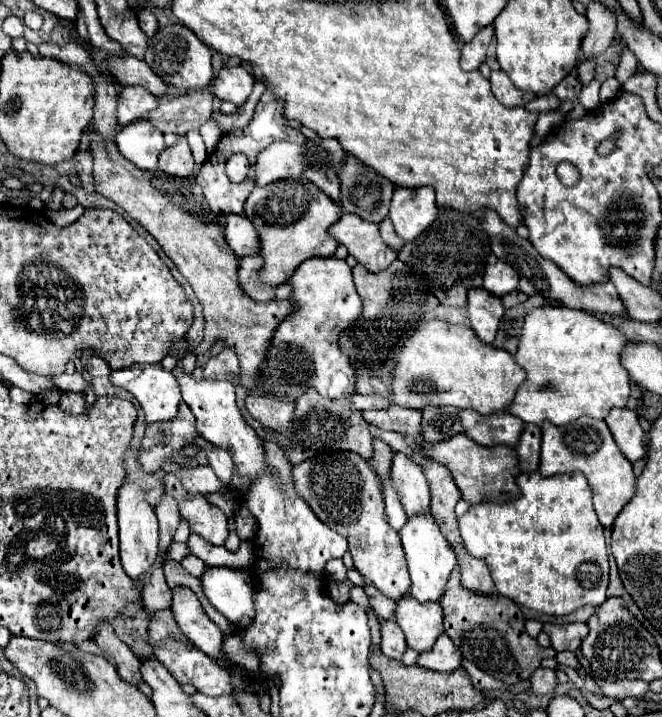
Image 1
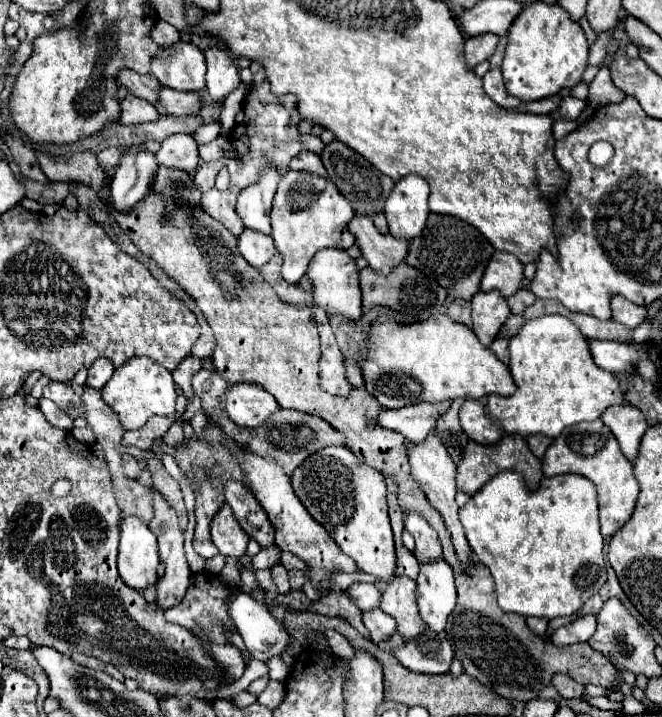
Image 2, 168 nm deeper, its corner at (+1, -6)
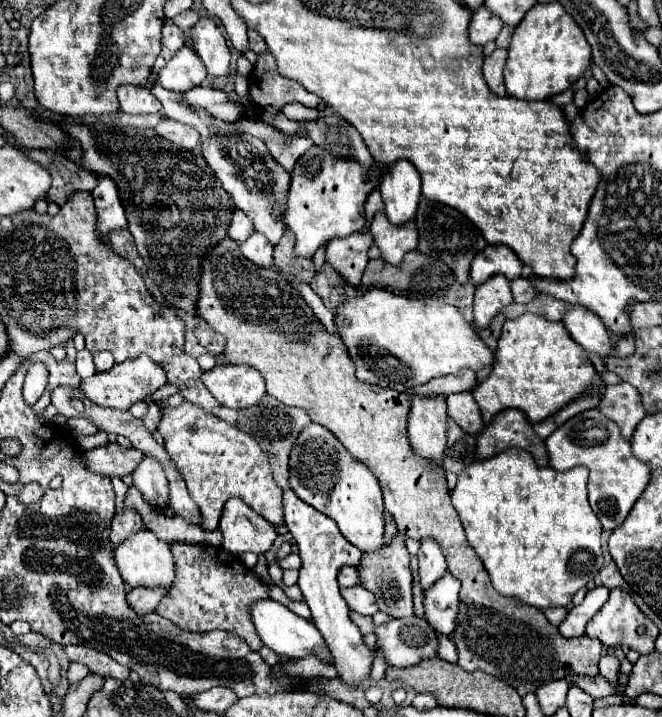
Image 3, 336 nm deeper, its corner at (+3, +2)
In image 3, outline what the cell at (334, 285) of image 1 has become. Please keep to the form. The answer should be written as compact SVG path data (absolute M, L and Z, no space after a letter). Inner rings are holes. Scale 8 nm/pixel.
M352 233L344 239L332 239L326 247L326 263L352 287L360 287L368 263L368 247L372 245L370 233Z

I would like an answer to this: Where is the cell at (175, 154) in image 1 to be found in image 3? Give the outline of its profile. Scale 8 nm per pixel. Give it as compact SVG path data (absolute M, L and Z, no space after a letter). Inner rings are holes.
M164 119L158 123L156 127L156 133L164 139L168 139L170 143L174 143L176 147L182 147L182 149L194 149L200 141L200 135L194 127L190 125L182 125L178 121L170 121L170 119Z

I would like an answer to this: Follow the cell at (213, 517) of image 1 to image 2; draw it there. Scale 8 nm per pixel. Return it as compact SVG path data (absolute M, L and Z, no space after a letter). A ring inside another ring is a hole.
M230 505L220 509L220 521L212 523L212 541L222 555L228 557L242 557L248 545L248 533L238 525Z

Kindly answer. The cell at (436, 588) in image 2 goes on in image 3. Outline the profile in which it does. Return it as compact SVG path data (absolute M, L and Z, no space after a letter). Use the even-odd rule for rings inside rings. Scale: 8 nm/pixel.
M450 571L440 577L430 589L424 591L424 615L426 621L444 635L454 631L456 611L458 611L458 591L460 581L450 575Z

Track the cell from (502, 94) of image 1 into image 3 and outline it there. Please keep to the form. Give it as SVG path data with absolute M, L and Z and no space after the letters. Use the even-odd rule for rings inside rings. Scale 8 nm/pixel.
M496 49L492 55L488 55L484 59L484 79L486 79L488 87L492 89L492 93L496 93L500 97L506 95L504 79L502 79L504 63L506 63L506 51L504 49Z

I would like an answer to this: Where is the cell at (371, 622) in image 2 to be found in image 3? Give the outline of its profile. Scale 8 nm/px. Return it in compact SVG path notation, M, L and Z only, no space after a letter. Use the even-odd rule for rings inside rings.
M356 585L356 587L348 589L348 591L342 591L342 597L348 603L348 607L352 611L360 613L360 615L370 615L372 617L374 613L380 611L378 605L376 605L374 595L370 591L366 591L364 587L360 587L360 585Z

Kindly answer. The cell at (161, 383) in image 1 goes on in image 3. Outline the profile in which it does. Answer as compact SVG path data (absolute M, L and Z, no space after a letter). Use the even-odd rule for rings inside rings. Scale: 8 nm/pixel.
M140 355L136 359L128 359L124 363L116 363L110 371L104 373L94 373L92 379L82 379L80 389L82 393L102 405L102 407L110 407L110 409L120 409L120 411L128 411L134 403L144 401L146 397L154 395L162 385L166 385L166 373L164 367L154 363L148 355Z

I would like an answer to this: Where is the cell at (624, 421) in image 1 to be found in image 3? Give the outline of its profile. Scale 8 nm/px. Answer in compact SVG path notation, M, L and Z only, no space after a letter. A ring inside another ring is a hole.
M630 383L608 385L600 399L598 411L620 427L622 437L626 441L632 439L636 425L646 417L646 411L640 401L640 393Z

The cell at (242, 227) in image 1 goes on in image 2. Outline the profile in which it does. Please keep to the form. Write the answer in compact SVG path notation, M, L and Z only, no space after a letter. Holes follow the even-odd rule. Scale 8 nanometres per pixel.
M242 231L242 235L238 237L238 251L252 267L260 269L272 259L276 247L270 235L262 235L256 231Z

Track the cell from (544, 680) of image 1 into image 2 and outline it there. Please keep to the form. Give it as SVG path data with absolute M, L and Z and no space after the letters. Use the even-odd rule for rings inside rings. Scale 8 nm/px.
M562 673L554 675L554 679L552 679L552 685L558 689L560 697L578 697L578 699L582 699L582 697L586 695L586 691L584 691L584 685L576 683L574 679L570 679L568 675L562 675Z

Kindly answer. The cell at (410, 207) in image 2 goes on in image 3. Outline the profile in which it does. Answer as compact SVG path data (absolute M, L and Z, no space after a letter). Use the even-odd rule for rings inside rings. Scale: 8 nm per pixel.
M408 161L394 163L384 169L380 193L386 205L386 217L394 225L410 221L418 211L420 201L420 175Z

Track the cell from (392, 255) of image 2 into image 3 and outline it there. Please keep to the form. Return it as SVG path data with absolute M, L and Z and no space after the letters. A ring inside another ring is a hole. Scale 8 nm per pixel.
M376 213L370 223L370 235L374 237L374 245L380 249L382 259L386 263L400 263L400 259L416 249L418 243L418 231L414 221L408 221L406 225L392 225L388 223L384 213Z

